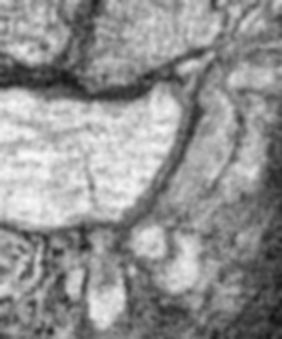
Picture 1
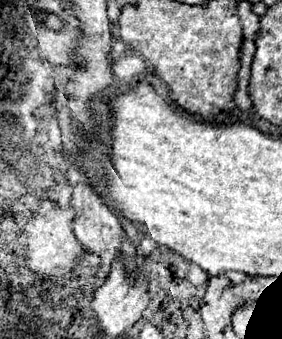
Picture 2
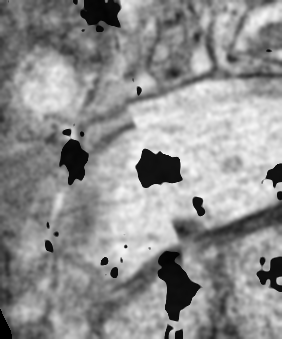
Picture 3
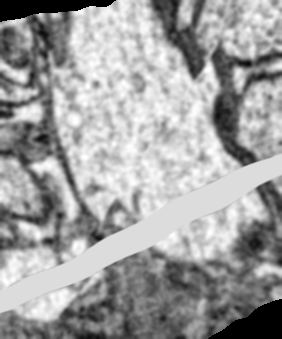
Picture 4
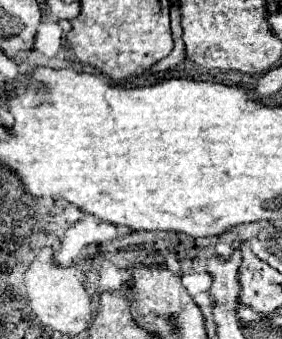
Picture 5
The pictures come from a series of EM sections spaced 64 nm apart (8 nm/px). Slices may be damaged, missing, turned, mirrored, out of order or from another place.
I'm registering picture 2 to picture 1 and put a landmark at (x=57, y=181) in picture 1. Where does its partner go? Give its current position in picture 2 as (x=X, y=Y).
(x=219, y=220)

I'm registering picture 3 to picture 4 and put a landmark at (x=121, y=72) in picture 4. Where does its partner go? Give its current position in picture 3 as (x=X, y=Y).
(x=240, y=150)

